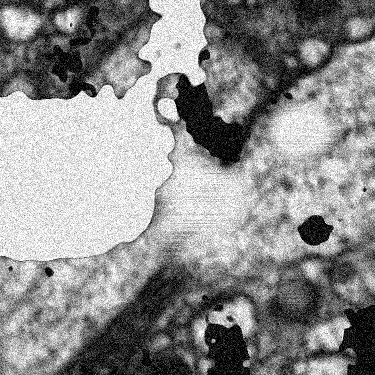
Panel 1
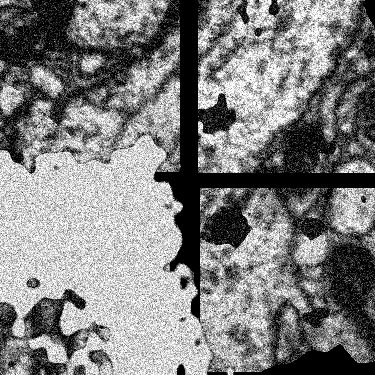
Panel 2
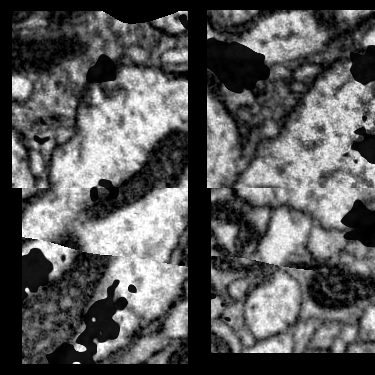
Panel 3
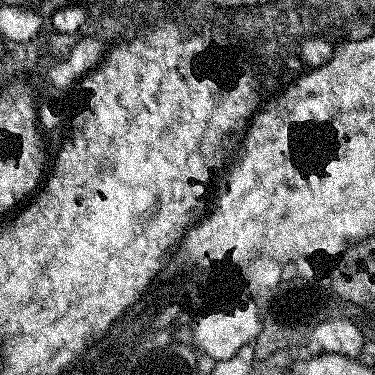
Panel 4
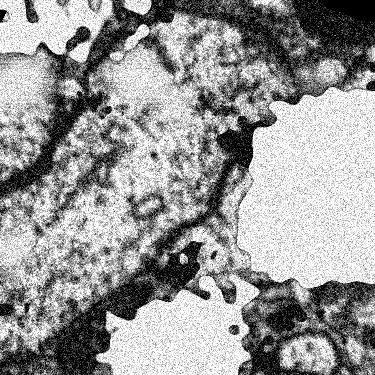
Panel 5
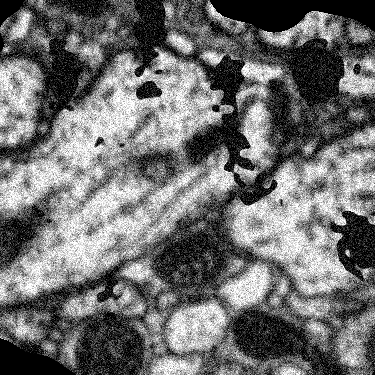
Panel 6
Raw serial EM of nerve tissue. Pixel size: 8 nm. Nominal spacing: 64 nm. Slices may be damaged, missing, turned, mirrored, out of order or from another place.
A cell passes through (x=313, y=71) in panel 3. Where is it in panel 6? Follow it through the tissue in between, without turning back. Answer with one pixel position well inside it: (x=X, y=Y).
(x=358, y=115)

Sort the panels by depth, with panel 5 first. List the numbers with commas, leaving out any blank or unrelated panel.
5, 1, 4, 2, 6, 3

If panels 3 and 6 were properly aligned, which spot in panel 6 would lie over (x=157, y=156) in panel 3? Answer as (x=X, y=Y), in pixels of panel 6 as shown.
(x=198, y=136)

